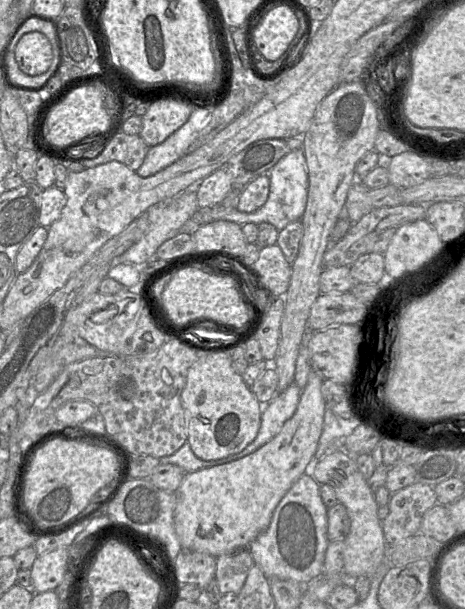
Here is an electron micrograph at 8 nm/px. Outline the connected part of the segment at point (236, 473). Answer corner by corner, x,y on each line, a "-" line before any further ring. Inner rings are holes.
311,370
307,384
301,391
294,415
284,423
280,432
273,439
259,449
226,464
185,473
175,492
176,507
174,511
174,527
183,548
217,557
238,548
247,548
268,528
278,503
295,481
305,473
306,466
318,448
326,411
326,403
321,390
323,381
324,379
319,373

